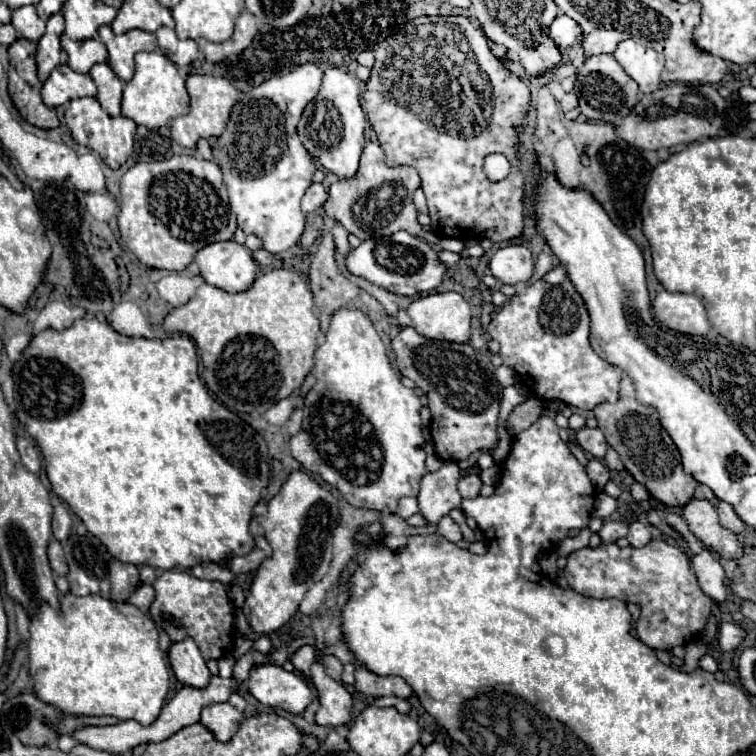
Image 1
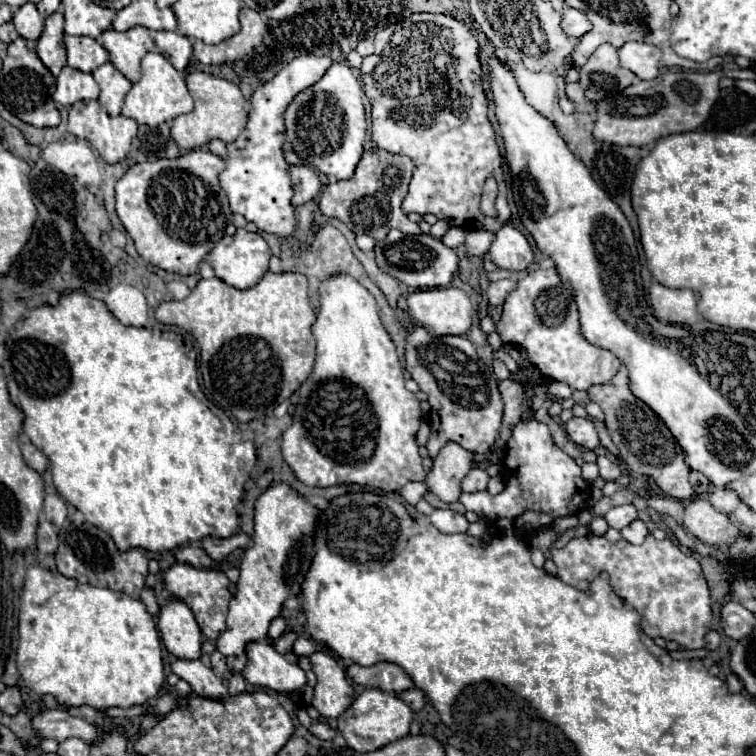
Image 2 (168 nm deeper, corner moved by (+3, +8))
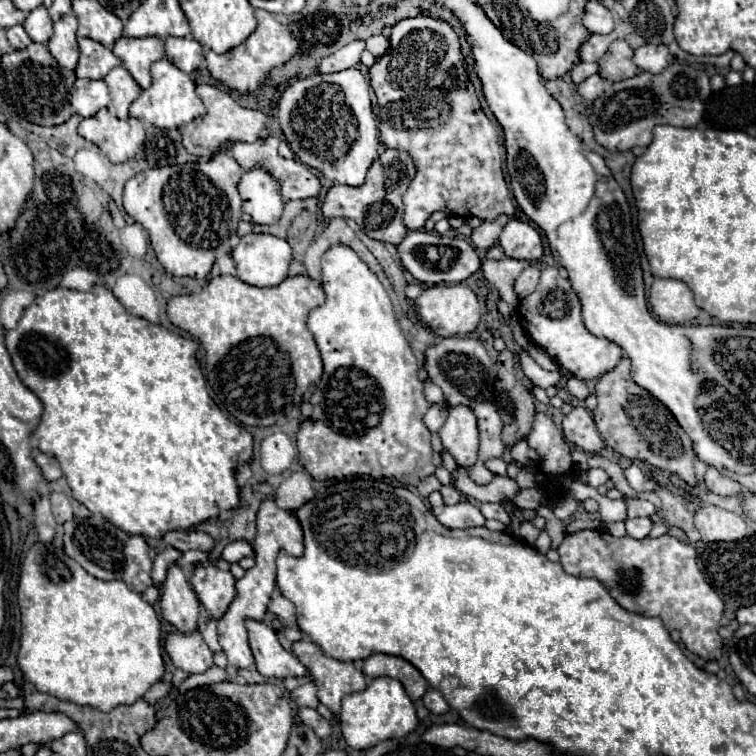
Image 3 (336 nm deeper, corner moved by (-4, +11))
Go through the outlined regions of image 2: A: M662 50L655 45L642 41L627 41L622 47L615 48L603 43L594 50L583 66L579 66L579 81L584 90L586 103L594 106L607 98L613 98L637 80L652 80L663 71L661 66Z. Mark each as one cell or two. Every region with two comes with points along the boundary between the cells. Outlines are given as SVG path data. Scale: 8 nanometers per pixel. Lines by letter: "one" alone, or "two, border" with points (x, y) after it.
A: two, border (617, 48), (618, 62), (624, 68), (627, 68), (637, 79)

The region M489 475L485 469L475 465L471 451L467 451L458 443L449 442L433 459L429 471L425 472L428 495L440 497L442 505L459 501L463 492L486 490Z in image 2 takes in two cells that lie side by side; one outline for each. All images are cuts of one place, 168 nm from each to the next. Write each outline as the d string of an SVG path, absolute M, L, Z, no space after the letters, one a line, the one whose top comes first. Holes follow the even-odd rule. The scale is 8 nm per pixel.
M449 442L439 451L438 456L433 459L429 471L425 472L428 495L440 497L442 505L459 501L462 494L461 481L474 466L471 451L467 451L458 443Z
M474 465L468 474L462 478L461 488L462 492L475 492L486 490L489 475L485 469L479 465Z

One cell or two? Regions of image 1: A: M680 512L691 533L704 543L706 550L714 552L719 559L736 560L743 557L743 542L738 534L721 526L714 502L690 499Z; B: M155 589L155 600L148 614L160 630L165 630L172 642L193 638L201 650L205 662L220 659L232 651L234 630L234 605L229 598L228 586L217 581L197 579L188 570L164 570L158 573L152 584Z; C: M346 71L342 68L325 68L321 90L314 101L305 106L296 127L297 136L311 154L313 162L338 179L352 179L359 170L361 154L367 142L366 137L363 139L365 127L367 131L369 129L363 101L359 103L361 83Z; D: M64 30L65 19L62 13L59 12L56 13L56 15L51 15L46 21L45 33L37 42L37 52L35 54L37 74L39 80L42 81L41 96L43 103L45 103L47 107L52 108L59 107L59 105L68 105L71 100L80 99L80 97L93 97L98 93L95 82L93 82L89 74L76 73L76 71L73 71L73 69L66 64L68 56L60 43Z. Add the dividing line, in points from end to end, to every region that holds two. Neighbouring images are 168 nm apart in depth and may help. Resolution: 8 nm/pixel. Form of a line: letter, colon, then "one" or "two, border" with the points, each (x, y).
A: one
B: one
C: one
D: two, border (65, 64), (59, 64), (44, 82)

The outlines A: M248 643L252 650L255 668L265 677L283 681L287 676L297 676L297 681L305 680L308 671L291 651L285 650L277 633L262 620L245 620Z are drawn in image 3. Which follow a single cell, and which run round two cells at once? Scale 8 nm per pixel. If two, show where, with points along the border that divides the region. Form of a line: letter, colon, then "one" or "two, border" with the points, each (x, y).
A: one

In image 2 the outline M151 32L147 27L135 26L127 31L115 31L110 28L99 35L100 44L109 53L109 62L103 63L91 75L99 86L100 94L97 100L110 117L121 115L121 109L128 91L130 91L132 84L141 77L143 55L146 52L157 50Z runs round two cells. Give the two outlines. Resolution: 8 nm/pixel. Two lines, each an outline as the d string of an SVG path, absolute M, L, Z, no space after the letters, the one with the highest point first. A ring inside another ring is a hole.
M135 26L127 31L106 29L99 42L109 53L109 62L133 84L141 77L141 60L146 52L157 50L151 30Z
M111 62L103 63L91 75L99 86L98 102L110 117L121 115L126 95L133 83L126 79L126 76L122 75Z

